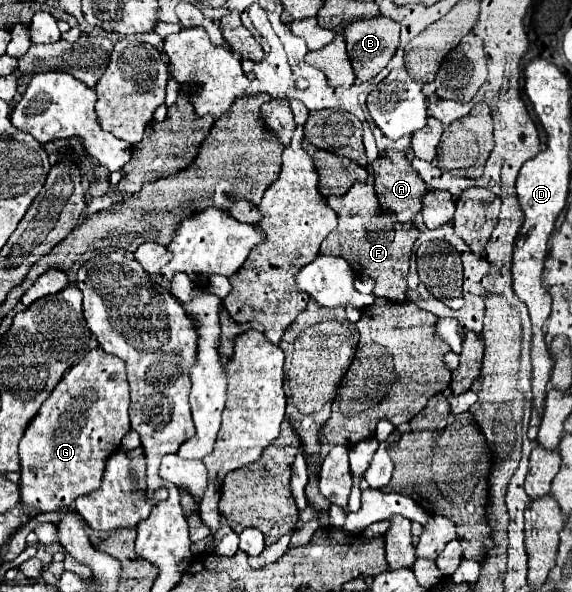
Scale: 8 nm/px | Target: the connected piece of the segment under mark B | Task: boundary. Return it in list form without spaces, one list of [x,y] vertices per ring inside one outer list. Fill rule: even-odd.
[[[387,17],[355,21],[345,27],[343,35],[359,81],[371,81],[399,47],[399,23]]]

